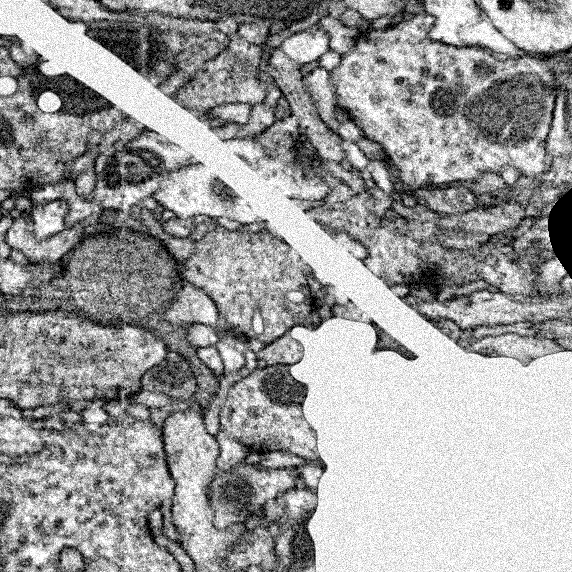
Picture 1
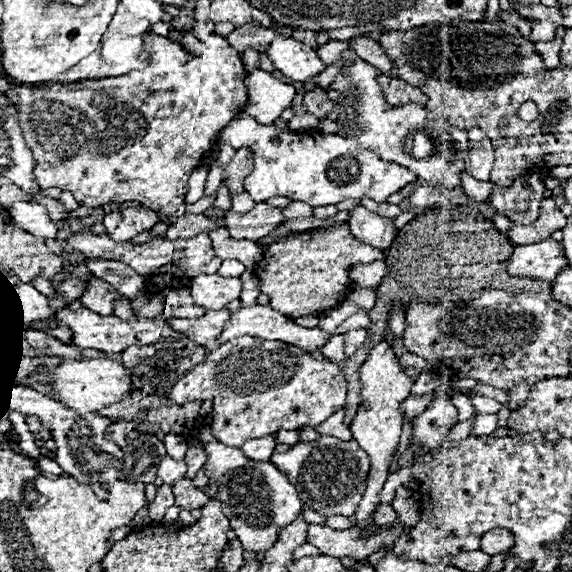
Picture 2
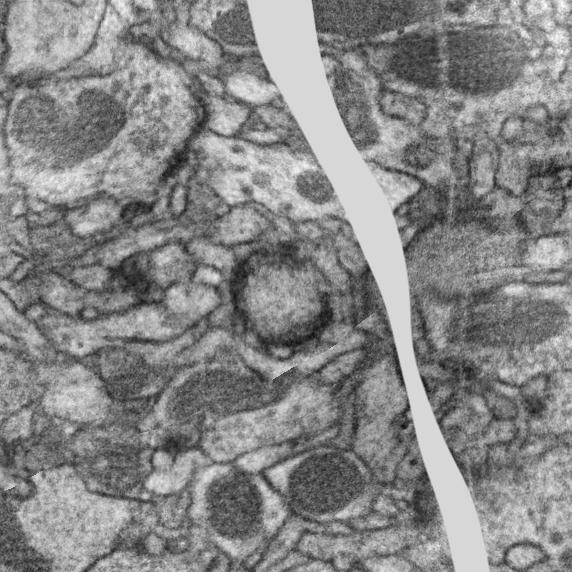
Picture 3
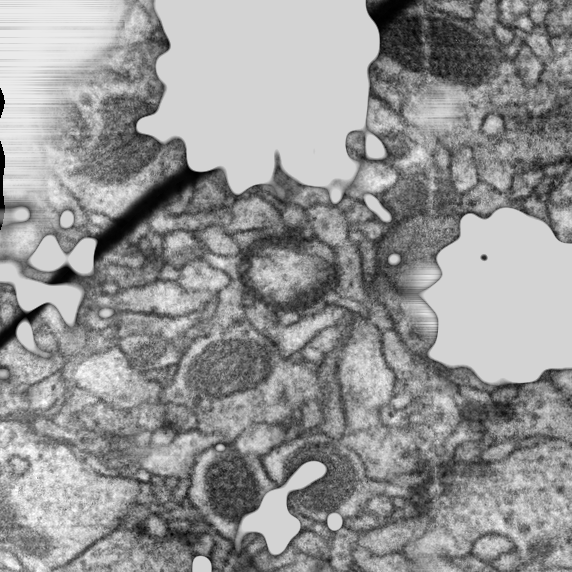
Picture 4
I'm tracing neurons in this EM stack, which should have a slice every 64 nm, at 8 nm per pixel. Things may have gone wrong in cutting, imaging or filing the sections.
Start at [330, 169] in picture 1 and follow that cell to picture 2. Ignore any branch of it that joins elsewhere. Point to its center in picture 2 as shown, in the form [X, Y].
[242, 203]

